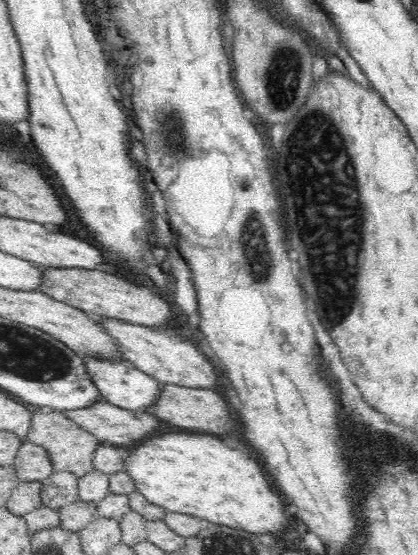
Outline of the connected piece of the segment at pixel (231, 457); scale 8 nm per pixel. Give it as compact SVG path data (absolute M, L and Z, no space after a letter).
M157 432L137 445L129 448L129 457L123 463L123 469L136 483L137 491L141 492L151 503L164 507L166 511L184 513L210 523L225 525L233 529L241 529L255 534L271 534L275 537L283 535L289 527L285 517L285 509L273 489L270 481L265 479L265 473L257 461L229 449L223 441L205 433L161 433Z

